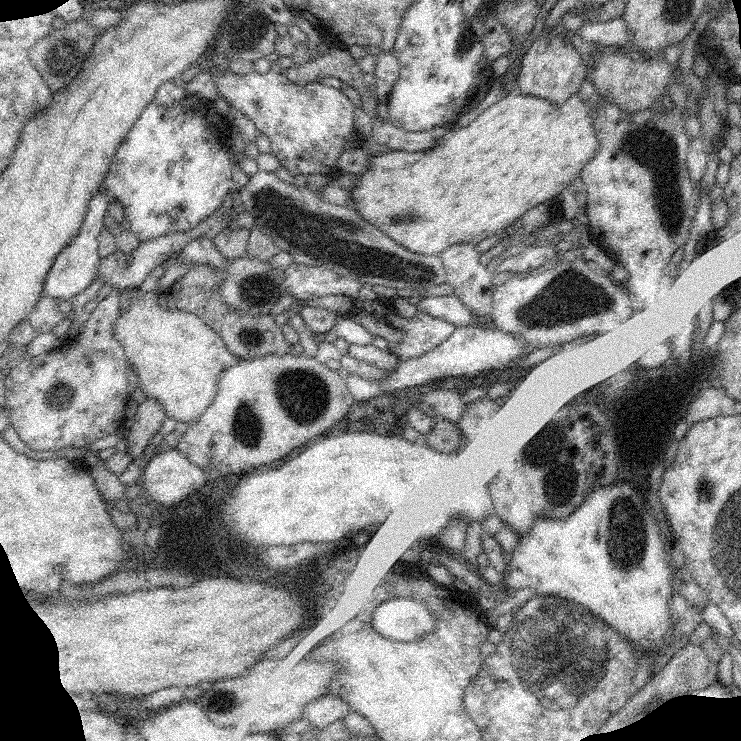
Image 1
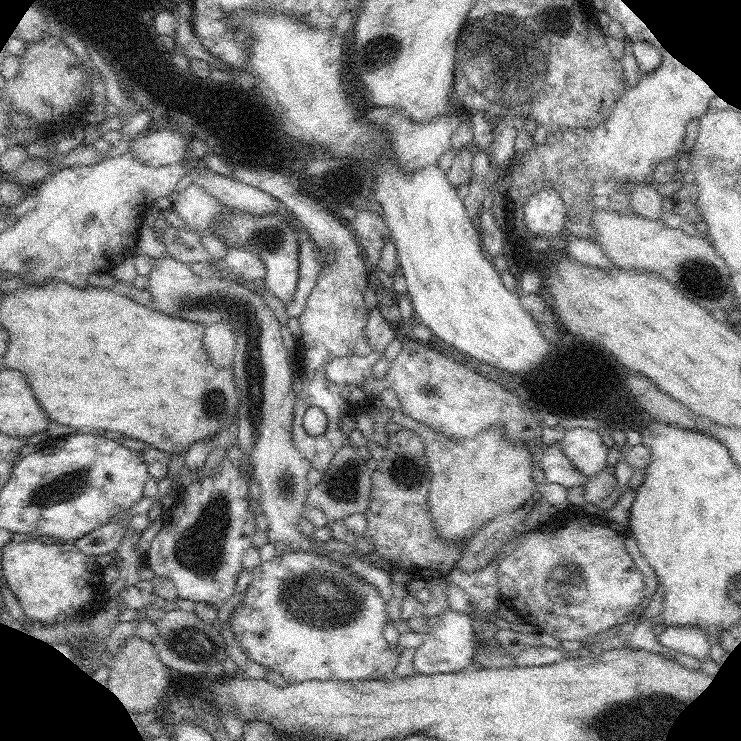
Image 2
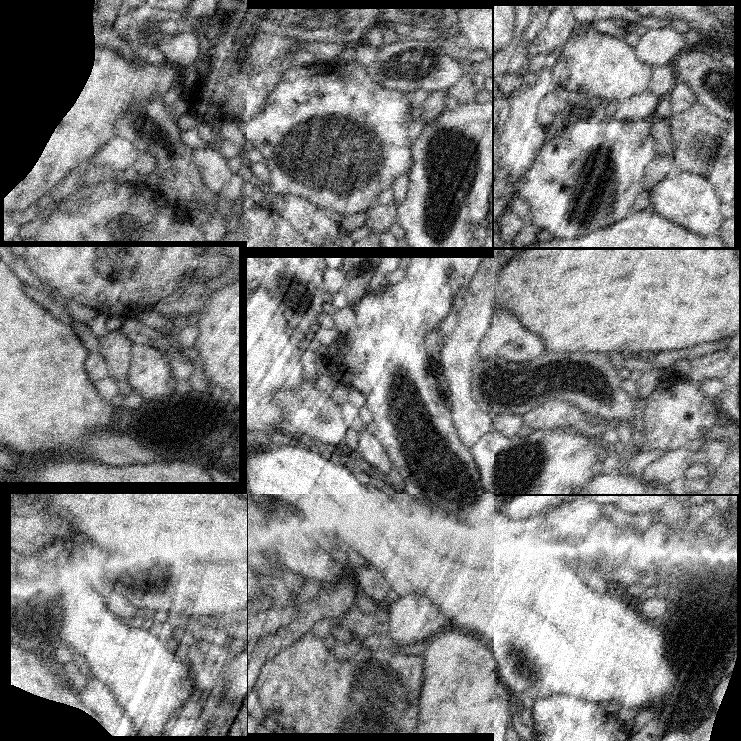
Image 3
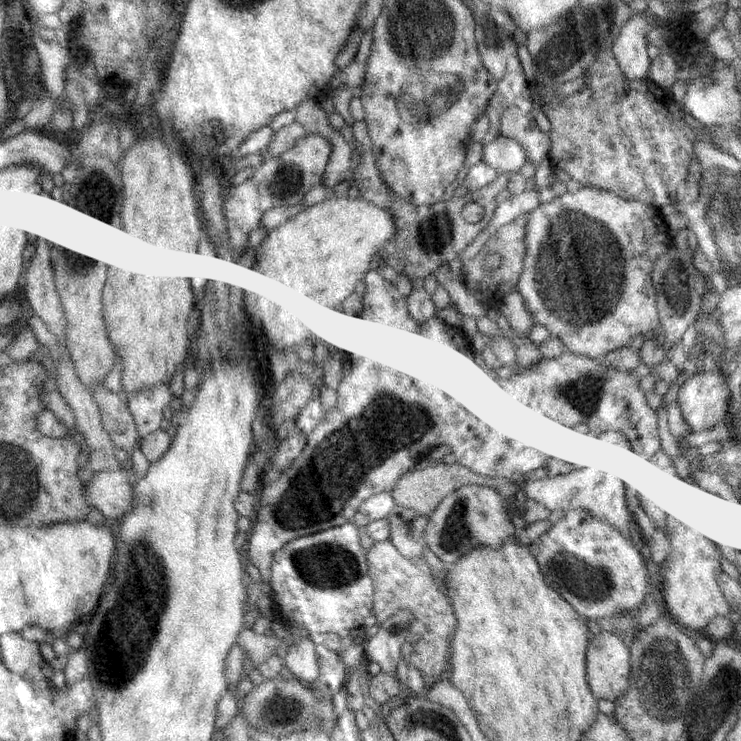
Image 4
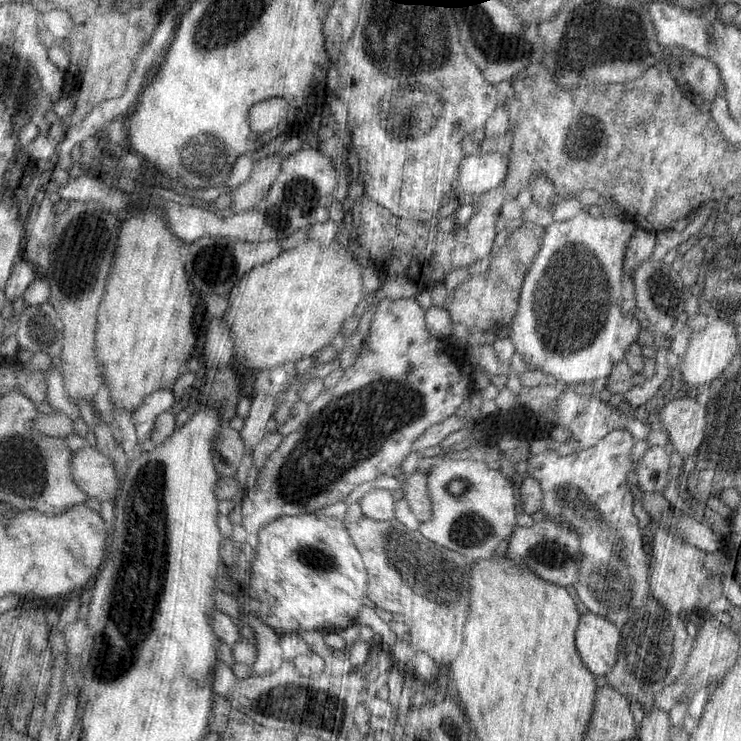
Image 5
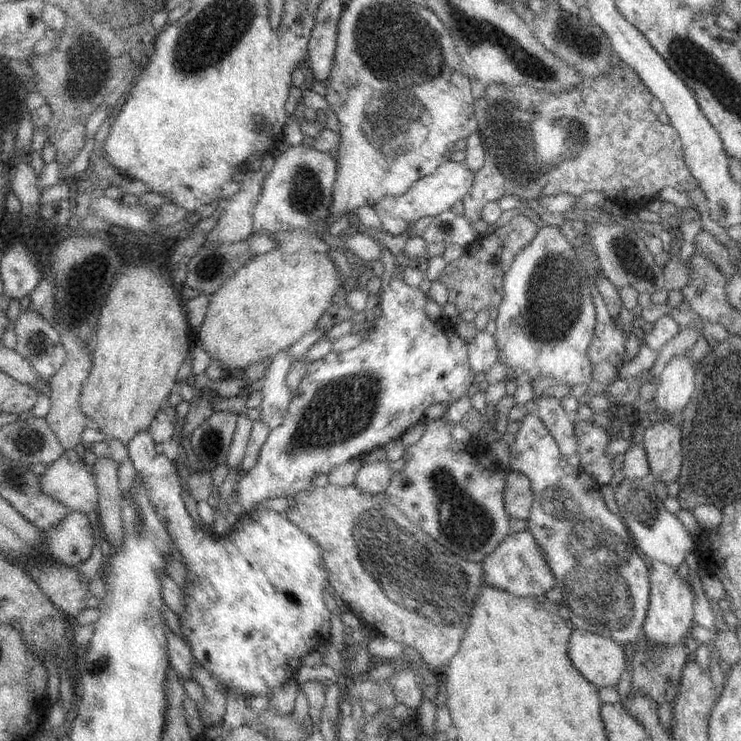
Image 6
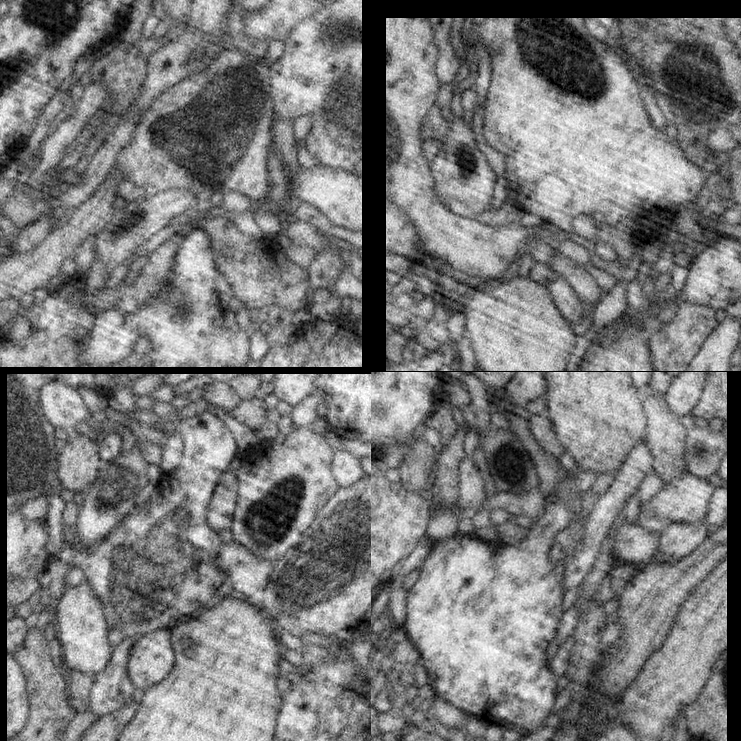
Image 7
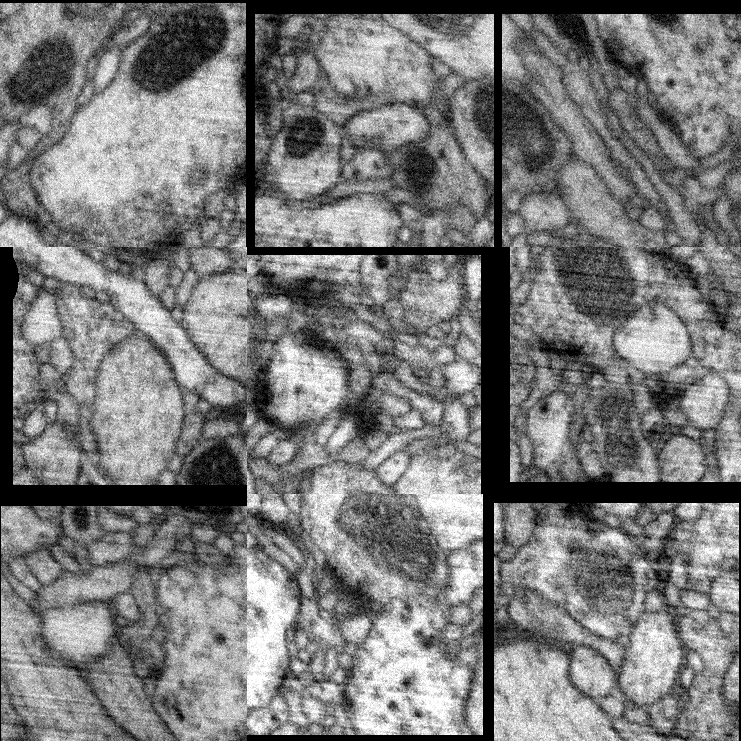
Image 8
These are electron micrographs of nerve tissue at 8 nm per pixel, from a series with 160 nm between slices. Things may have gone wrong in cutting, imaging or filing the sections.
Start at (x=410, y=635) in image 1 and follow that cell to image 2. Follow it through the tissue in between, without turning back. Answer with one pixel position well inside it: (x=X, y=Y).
(x=544, y=213)

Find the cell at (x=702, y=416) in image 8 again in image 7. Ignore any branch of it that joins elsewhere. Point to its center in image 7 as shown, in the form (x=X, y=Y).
(x=64, y=408)

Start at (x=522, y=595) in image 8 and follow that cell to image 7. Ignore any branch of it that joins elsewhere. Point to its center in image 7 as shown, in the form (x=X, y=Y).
(x=112, y=689)

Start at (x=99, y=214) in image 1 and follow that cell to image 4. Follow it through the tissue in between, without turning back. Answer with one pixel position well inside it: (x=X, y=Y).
(x=503, y=155)

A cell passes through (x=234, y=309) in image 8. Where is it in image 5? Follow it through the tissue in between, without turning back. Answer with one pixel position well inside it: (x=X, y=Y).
(x=292, y=308)

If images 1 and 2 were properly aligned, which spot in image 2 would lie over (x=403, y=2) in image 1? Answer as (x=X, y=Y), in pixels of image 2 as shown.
(x=35, y=566)

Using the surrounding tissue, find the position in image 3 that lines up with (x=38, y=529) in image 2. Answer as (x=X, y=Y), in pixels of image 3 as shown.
(x=610, y=95)

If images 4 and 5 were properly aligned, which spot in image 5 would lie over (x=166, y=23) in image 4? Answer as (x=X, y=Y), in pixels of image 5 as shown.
(x=172, y=45)

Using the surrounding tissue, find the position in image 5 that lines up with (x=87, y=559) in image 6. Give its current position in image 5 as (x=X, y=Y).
(x=89, y=561)

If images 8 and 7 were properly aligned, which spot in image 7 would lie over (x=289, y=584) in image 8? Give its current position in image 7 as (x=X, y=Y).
(x=425, y=592)

